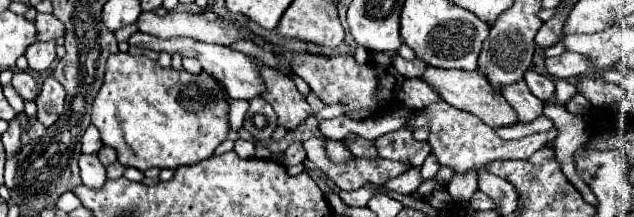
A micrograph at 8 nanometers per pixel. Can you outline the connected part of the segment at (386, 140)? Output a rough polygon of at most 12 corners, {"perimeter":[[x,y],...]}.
{"perimeter":[[404,127],[374,139],[380,157],[420,167],[430,155]]}

